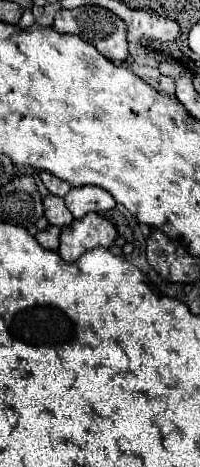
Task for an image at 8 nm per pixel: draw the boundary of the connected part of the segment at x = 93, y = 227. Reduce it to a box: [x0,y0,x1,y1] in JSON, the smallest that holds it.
[59,212,117,262]

